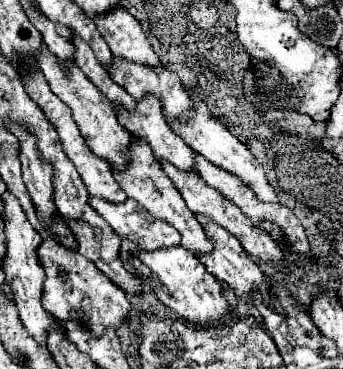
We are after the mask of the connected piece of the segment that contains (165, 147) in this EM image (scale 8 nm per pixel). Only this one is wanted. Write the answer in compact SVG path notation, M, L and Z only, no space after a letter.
M145 97L145 101L137 103L135 113L125 113L123 109L117 109L121 125L137 137L147 141L151 147L155 159L169 161L181 171L197 171L193 149L189 149L181 137L173 133L173 129L165 123L161 113L161 103L155 97Z

